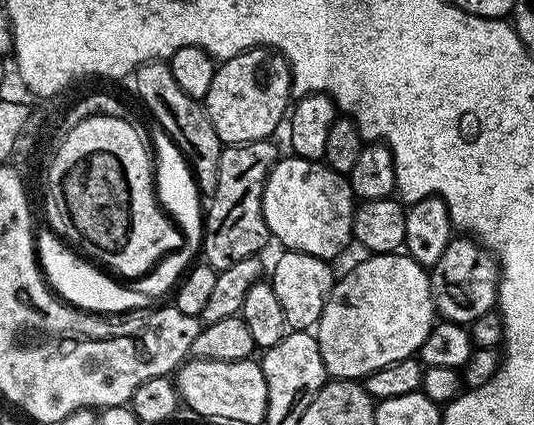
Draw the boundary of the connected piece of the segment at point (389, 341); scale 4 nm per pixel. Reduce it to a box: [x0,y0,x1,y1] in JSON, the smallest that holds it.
[316,252,436,381]

